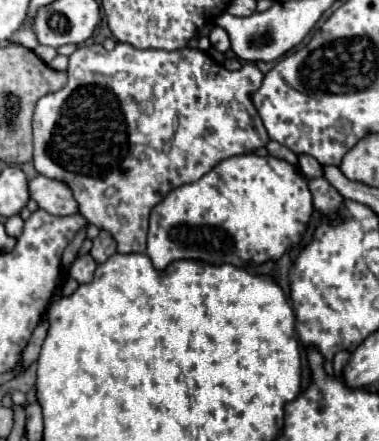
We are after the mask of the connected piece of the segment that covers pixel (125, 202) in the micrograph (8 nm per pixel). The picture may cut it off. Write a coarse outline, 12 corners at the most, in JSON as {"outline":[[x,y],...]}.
{"outline":[[79,46],[33,164],[123,254],[269,142],[255,64]]}

